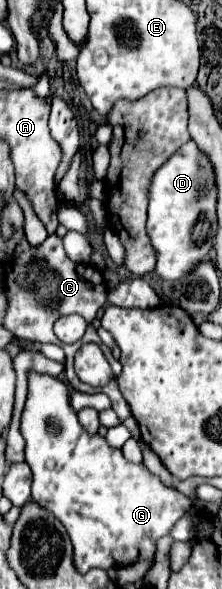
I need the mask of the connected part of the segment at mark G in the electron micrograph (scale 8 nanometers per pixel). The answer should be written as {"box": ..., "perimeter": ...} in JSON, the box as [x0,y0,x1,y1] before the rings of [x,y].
{"box":[20,373,190,573],"perimeter":[[[30,373],[30,379],[28,379],[28,399],[26,399],[26,407],[22,411],[22,417],[20,417],[20,433],[26,441],[26,463],[30,465],[32,469],[32,499],[36,499],[42,507],[46,507],[48,511],[52,511],[66,527],[70,539],[72,539],[72,545],[74,545],[74,565],[80,573],[86,573],[88,569],[92,567],[102,567],[102,569],[110,569],[110,567],[120,567],[120,565],[132,565],[136,561],[142,561],[142,559],[150,559],[154,557],[156,553],[156,541],[164,535],[170,533],[170,529],[174,527],[174,523],[186,515],[186,511],[190,509],[190,499],[186,495],[182,495],[180,491],[172,489],[172,487],[166,487],[156,475],[152,475],[144,465],[136,465],[136,463],[130,463],[124,459],[122,451],[120,449],[114,449],[106,443],[104,437],[100,435],[90,435],[82,429],[82,425],[78,423],[78,417],[76,417],[76,411],[70,407],[70,397],[68,397],[68,387],[56,379],[56,377],[50,377],[50,375],[40,375],[40,373]]]}

